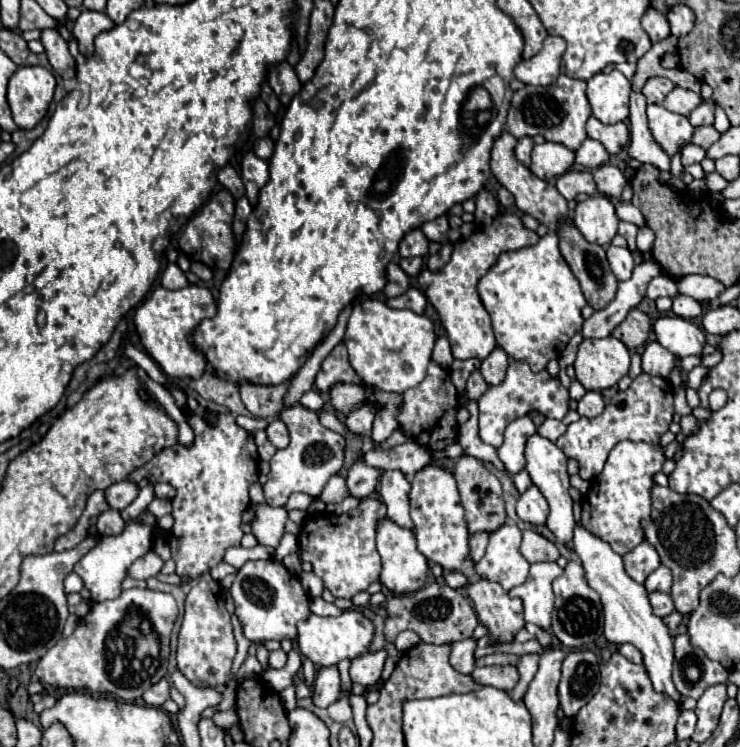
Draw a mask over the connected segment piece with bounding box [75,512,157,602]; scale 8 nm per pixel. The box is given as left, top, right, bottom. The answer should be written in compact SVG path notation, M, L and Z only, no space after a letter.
M143 512L139 516L139 520L127 524L123 534L119 534L119 536L103 536L99 540L99 544L93 550L89 550L75 564L75 572L83 578L85 588L89 588L93 602L113 600L113 598L117 598L121 594L121 583L123 578L127 576L127 568L131 566L131 562L135 562L137 556L143 556L143 554L147 554L151 550L151 544L153 544L153 524L155 522L157 522L155 516L151 516L149 512Z

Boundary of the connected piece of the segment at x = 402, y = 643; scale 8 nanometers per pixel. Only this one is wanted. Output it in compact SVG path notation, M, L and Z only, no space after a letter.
M411 630L401 632L401 634L397 636L397 640L395 640L395 648L397 648L399 652L405 652L405 650L409 650L409 648L415 644L415 640L417 640L417 634L413 634Z

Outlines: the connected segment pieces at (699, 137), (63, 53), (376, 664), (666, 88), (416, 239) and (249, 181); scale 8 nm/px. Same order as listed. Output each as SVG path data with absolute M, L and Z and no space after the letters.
M699 126L699 128L695 128L691 142L697 146L703 146L707 150L717 138L719 138L719 132L713 126Z
M45 28L41 30L41 44L45 46L49 64L53 66L53 70L63 78L75 78L75 60L69 54L67 42L61 38L61 34L57 30Z
M377 650L377 652L365 652L351 662L351 682L357 684L375 684L381 678L383 664L387 660L387 650Z
M649 78L643 86L643 94L647 98L647 104L663 104L665 96L675 88L675 84L667 78Z
M415 228L415 230L411 230L409 234L405 234L405 238L401 240L399 256L401 256L401 258L427 256L427 246L429 246L429 240L425 238L425 234L423 234L419 228Z
M253 150L245 152L245 156L241 160L241 178L243 178L243 184L247 188L247 198L255 206L261 186L265 186L265 182L269 180L267 162L261 160Z

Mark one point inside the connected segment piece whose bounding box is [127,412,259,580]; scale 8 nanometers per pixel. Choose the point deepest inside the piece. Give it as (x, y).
(212, 475)

